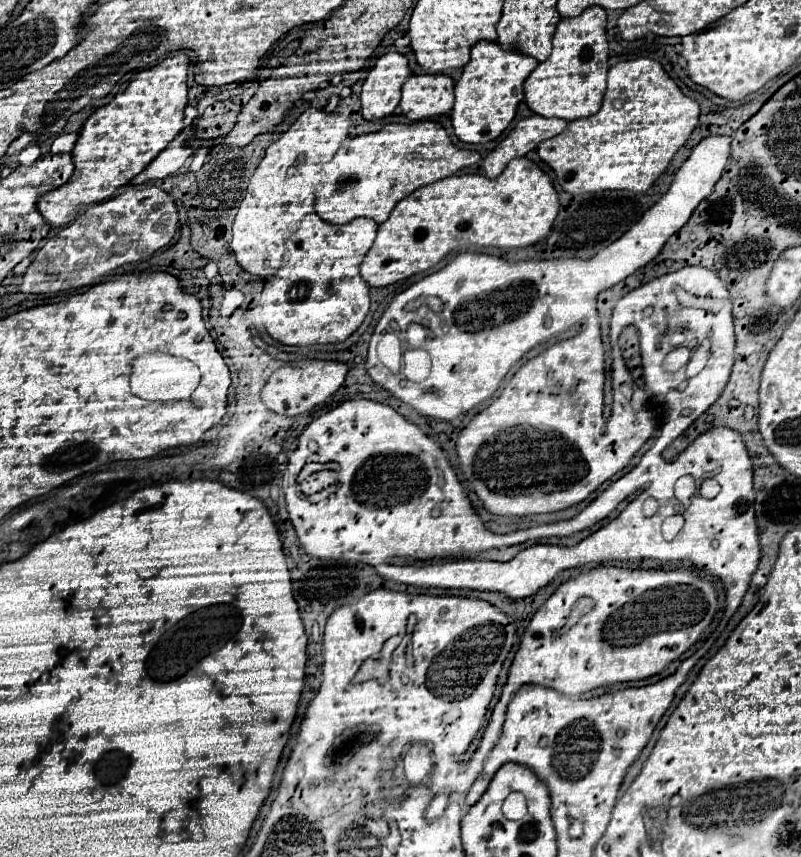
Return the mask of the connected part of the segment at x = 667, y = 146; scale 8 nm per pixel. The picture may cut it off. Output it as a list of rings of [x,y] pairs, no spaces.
[[[648,57],[622,61],[608,71],[608,89],[604,93],[600,111],[588,119],[568,123],[568,129],[564,129],[562,135],[542,141],[538,145],[538,155],[554,169],[558,183],[568,193],[590,193],[606,189],[644,193],[664,173],[674,153],[686,143],[686,139],[698,125],[698,115],[700,105],[678,89],[678,85],[666,75],[658,61]]]

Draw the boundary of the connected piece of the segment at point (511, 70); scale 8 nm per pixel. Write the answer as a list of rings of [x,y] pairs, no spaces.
[[[476,43],[470,51],[470,63],[456,83],[456,103],[450,113],[456,137],[464,143],[494,141],[514,119],[516,107],[524,99],[524,81],[536,65],[534,57],[508,53],[498,43]]]

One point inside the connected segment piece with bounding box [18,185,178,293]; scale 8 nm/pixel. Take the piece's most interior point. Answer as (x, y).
(132, 226)

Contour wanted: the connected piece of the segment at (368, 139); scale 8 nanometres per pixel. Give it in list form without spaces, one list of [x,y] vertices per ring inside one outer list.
[[[418,121],[418,123],[410,123],[410,125],[390,123],[378,133],[368,133],[368,135],[360,135],[360,137],[350,139],[350,143],[340,147],[338,153],[334,155],[334,159],[322,167],[324,185],[320,187],[320,191],[316,191],[314,209],[316,209],[316,215],[320,219],[334,223],[334,225],[344,225],[344,223],[350,223],[352,219],[358,219],[358,217],[374,219],[380,225],[388,219],[388,215],[396,207],[396,203],[400,199],[408,197],[418,187],[424,187],[424,185],[440,181],[444,177],[450,177],[456,171],[470,167],[478,161],[480,161],[478,151],[456,149],[450,143],[450,137],[446,135],[444,127],[436,121]]]

